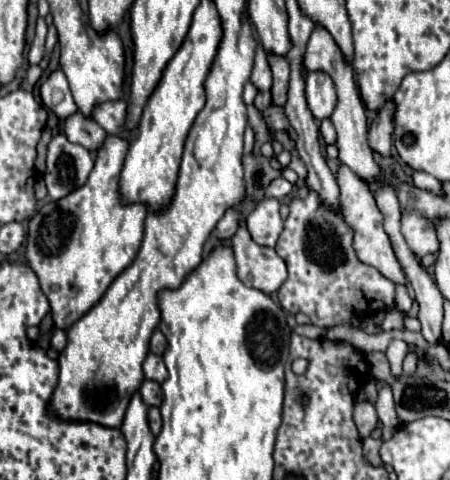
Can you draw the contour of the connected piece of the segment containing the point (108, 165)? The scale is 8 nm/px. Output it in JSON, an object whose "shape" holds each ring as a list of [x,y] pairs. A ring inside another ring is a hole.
{"shape":[[[108,134],[96,152],[94,168],[84,186],[58,202],[44,204],[28,224],[26,258],[50,300],[54,326],[68,330],[106,292],[108,284],[132,264],[144,238],[146,204],[124,204],[118,180],[130,140]]]}

